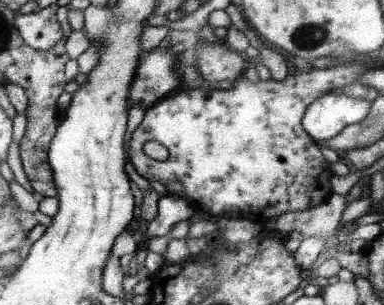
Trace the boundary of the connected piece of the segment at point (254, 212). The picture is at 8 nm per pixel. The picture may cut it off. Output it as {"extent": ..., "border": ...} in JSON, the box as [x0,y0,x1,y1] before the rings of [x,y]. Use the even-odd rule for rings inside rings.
{"extent":[128,65,368,221],"border":[[[343,65],[333,66],[333,68],[325,69],[310,69],[309,71],[295,70],[289,72],[287,77],[283,81],[260,80],[259,82],[251,82],[245,75],[239,76],[234,81],[234,87],[230,90],[219,90],[208,88],[206,86],[189,91],[183,91],[177,93],[177,95],[167,95],[163,99],[160,99],[153,107],[145,110],[144,118],[139,126],[132,133],[131,139],[129,139],[128,159],[135,167],[135,171],[139,173],[145,179],[152,179],[160,181],[162,184],[168,181],[176,181],[181,183],[183,197],[189,202],[189,205],[197,211],[212,219],[227,216],[232,219],[250,219],[261,221],[269,221],[273,218],[283,215],[286,211],[305,211],[305,209],[311,209],[311,207],[317,207],[325,203],[329,196],[332,194],[331,178],[332,169],[330,168],[330,162],[325,159],[323,153],[320,150],[320,146],[317,142],[303,129],[302,117],[305,110],[321,95],[329,95],[335,91],[335,89],[341,89],[349,83],[355,83],[361,77],[362,73],[365,73],[368,69],[365,65]],[[146,141],[159,141],[161,145],[167,147],[169,156],[165,161],[158,161],[147,156],[143,152],[143,145]]]}

